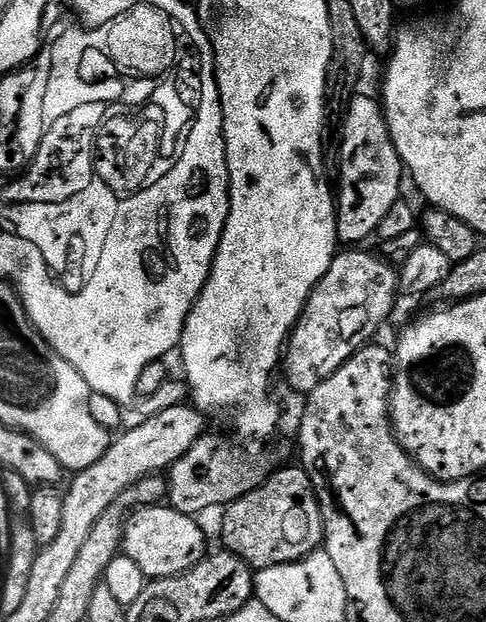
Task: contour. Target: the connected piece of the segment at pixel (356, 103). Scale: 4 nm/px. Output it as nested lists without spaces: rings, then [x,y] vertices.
[[[358,93],[348,102],[347,109],[344,111],[344,119],[339,127],[339,136],[341,134],[341,162],[339,161],[339,181],[341,183],[336,183],[335,186],[335,201],[337,203],[337,237],[342,243],[345,244],[363,244],[359,242],[365,242],[370,237],[371,239],[376,235],[379,224],[382,223],[383,218],[390,211],[391,206],[397,202],[398,199],[402,197],[403,192],[401,192],[401,174],[403,178],[403,167],[401,165],[401,157],[399,152],[395,148],[395,144],[391,140],[389,135],[389,129],[385,123],[385,111],[378,99],[376,97],[368,98],[367,95]]]

